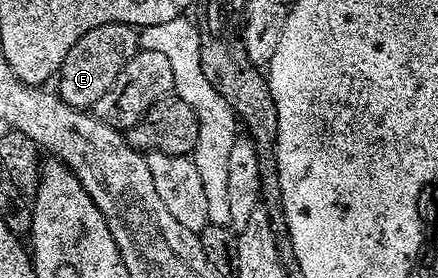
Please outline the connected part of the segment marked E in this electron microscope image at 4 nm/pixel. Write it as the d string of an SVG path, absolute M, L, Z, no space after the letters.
M110 22L89 28L89 32L85 32L85 36L81 36L77 44L73 44L73 48L69 48L69 56L65 56L61 64L57 75L58 101L78 110L93 108L97 100L101 100L101 96L105 96L105 92L113 88L117 72L121 72L121 68L125 68L125 64L129 64L129 60L139 50L139 30L134 26Z

